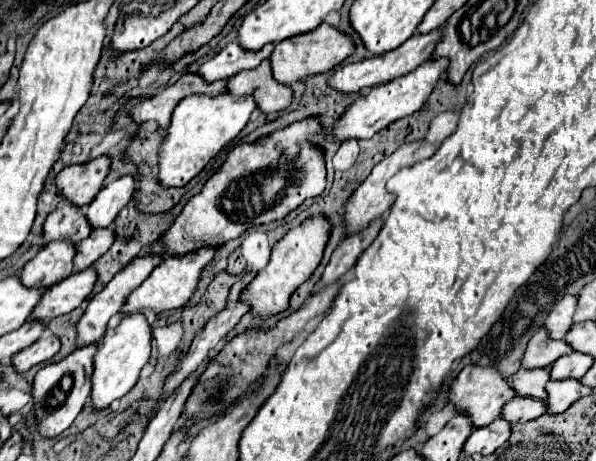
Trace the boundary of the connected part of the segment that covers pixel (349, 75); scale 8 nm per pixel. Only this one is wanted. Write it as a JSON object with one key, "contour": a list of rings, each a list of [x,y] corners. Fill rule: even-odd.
{"contour":[[[436,30],[426,34],[426,36],[414,34],[410,40],[406,40],[406,44],[400,44],[394,52],[386,52],[386,56],[372,56],[372,58],[356,62],[356,64],[340,66],[328,78],[328,86],[334,88],[340,94],[354,94],[354,92],[360,92],[364,88],[374,88],[374,86],[386,84],[386,82],[390,82],[390,80],[394,80],[398,76],[404,76],[404,74],[416,70],[420,64],[424,64],[426,56],[430,56],[430,48],[434,48],[434,40],[438,40],[438,32]]]}

